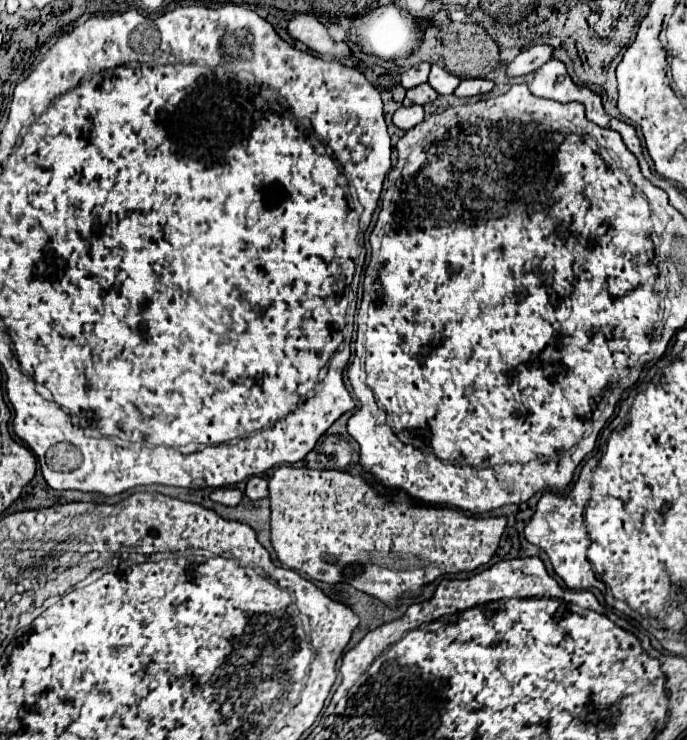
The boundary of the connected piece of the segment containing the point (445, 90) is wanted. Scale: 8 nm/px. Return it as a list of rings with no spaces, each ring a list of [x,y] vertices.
[[[432,65],[430,67],[430,77],[428,77],[430,87],[434,87],[438,91],[438,95],[452,95],[454,89],[458,87],[460,79],[450,75],[446,69],[442,69],[440,65]]]

